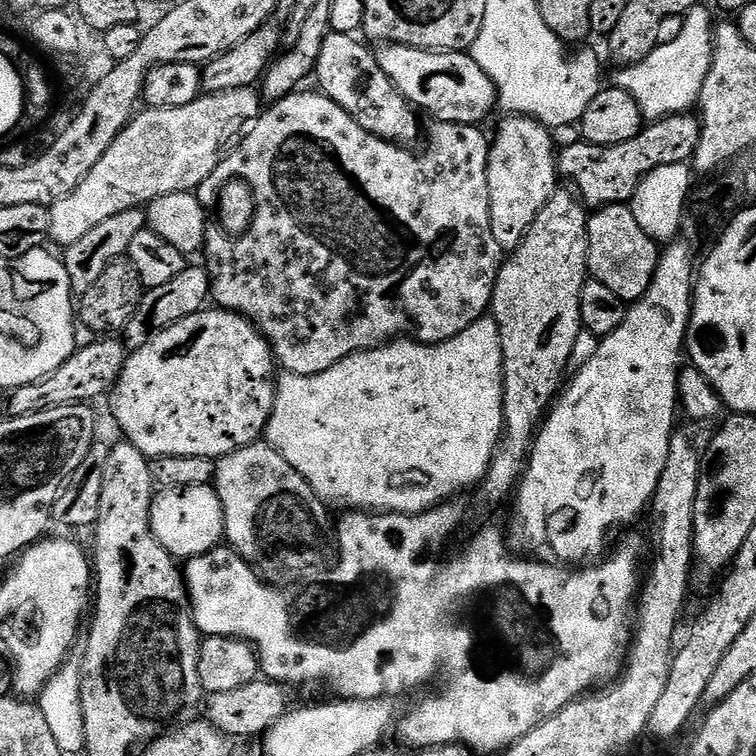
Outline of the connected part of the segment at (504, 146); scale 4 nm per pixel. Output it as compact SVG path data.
M509 115L497 130L488 150L488 185L490 186L490 214L494 238L498 238L501 249L511 250L524 241L534 218L546 206L548 199L558 191L558 148L552 145L553 133L545 124L531 120L528 116Z

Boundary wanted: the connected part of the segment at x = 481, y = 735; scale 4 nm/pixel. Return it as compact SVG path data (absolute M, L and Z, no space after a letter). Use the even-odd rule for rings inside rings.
M445 502L443 504L437 504L435 508L429 510L429 512L418 512L415 514L405 514L403 512L374 512L371 510L348 510L343 513L344 516L334 528L334 540L338 545L340 544L340 557L336 560L336 565L332 568L332 584L316 584L313 588L308 588L304 593L299 596L296 592L287 592L287 587L277 586L268 583L267 580L260 579L260 573L251 564L247 564L240 555L230 546L221 546L215 548L213 552L207 552L201 556L196 556L193 560L187 561L183 565L182 571L184 574L184 582L188 585L188 600L192 603L192 617L196 623L196 629L201 632L204 636L233 636L236 640L247 640L256 650L257 656L260 657L260 666L263 675L267 679L275 680L276 683L285 686L293 686L292 684L325 684L330 691L336 692L337 697L346 700L378 700L381 698L396 698L399 692L408 692L411 688L420 688L427 680L432 680L436 675L441 672L442 675L448 679L448 685L445 686L444 692L440 692L437 696L432 696L429 700L424 700L420 705L417 706L413 712L408 712L404 717L399 717L398 728L400 724L400 740L399 743L403 745L405 749L419 750L422 748L440 748L444 744L462 744L465 748L472 749L473 753L480 754L480 752L500 752L500 754L507 753L508 749L512 745L516 744L526 734L533 732L536 727L543 722L543 720L549 720L551 716L557 716L568 704L574 703L574 701L580 699L581 696L591 693L597 686L607 685L609 682L615 681L619 677L622 671L622 665L625 663L628 655L628 649L631 645L632 638L634 635L634 605L638 600L638 593L642 587L642 568L640 572L640 540L636 536L628 536L616 549L611 549L610 555L603 562L597 563L595 566L584 566L579 570L573 570L568 566L557 566L552 562L545 562L535 558L525 558L523 555L511 556L508 553L508 548L504 545L504 536L496 528L484 528L456 557L453 558L449 564L444 564L440 568L440 559L444 556L444 547L448 544L448 539L455 534L460 528L460 508L456 505L456 502Z

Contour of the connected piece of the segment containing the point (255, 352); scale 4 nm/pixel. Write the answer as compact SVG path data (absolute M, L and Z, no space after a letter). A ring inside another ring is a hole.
M212 306L182 318L182 322L162 330L129 355L110 393L112 416L120 427L119 435L138 446L146 457L185 456L217 461L263 437L274 410L277 379L278 365L268 339L245 316Z

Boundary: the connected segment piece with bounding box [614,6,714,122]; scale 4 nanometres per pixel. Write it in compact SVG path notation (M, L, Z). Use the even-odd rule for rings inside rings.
M697 6L684 13L682 23L684 25L681 26L680 33L673 40L665 39L650 54L646 54L646 58L642 58L642 62L621 67L620 73L614 80L615 87L626 90L626 94L630 94L630 98L634 98L634 102L638 102L645 121L651 122L667 116L688 114L699 105L706 74L710 74L714 19L712 20L711 14L703 6Z

